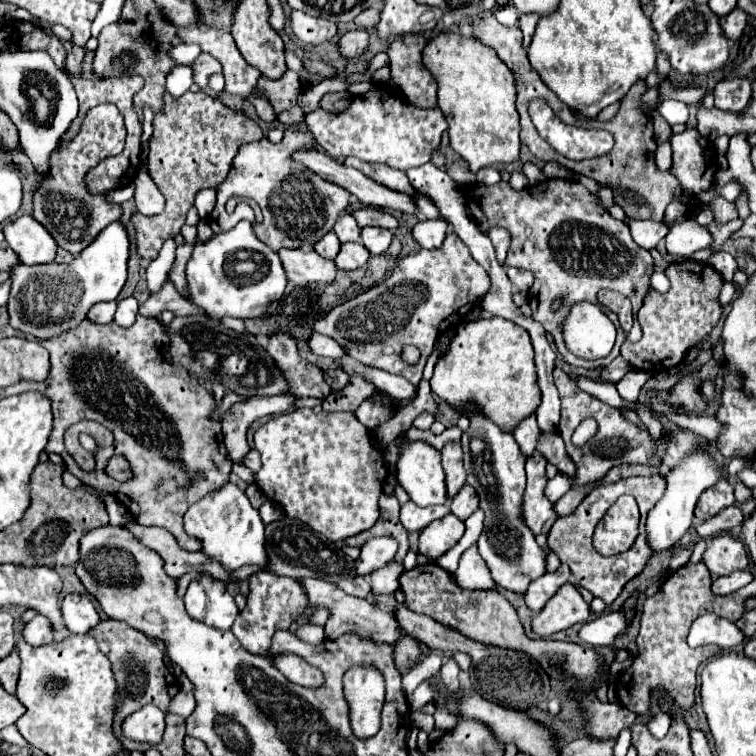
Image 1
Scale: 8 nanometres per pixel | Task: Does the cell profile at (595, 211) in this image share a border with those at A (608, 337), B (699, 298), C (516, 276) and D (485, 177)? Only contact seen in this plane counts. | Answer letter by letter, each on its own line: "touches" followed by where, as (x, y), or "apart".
A: touches (588, 358)
B: touches (637, 318)
C: touches (524, 270)
D: touches (488, 185)

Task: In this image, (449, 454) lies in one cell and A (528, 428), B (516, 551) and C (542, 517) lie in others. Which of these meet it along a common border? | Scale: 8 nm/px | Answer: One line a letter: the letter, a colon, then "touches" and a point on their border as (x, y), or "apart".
A: apart
B: touches (462, 461)
C: apart

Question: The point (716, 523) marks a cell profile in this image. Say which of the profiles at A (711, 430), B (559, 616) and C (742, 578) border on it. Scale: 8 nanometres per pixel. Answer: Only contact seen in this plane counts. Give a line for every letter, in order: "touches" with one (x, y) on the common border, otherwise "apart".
A: apart
B: apart
C: apart

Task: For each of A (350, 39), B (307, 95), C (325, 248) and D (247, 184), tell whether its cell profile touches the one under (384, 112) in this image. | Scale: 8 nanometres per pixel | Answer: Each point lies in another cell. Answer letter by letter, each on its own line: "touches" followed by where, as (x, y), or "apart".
A: apart
B: touches (312, 111)
C: apart
D: touches (313, 133)

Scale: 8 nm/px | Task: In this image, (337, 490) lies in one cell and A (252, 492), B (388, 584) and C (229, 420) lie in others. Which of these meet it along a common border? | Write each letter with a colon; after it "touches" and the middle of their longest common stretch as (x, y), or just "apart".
A: touches (261, 490)
B: apart
C: touches (281, 413)

